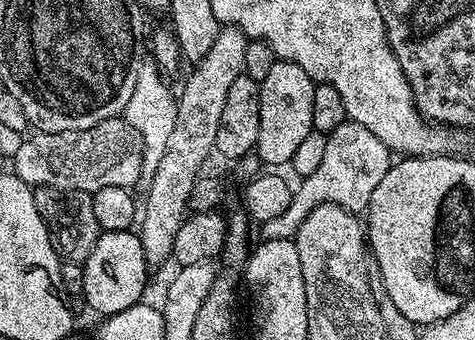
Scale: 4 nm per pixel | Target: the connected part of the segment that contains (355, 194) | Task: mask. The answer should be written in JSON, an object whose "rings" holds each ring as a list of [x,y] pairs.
{"rings":[[[345,121],[339,128],[332,130],[326,140],[323,162],[310,175],[302,177],[297,186],[290,207],[277,219],[267,220],[263,224],[265,238],[293,238],[299,224],[321,202],[330,202],[342,206],[344,210],[354,212],[368,211],[371,192],[379,188],[379,180],[387,176],[391,165],[391,151],[375,136],[375,132],[363,124]]]}

